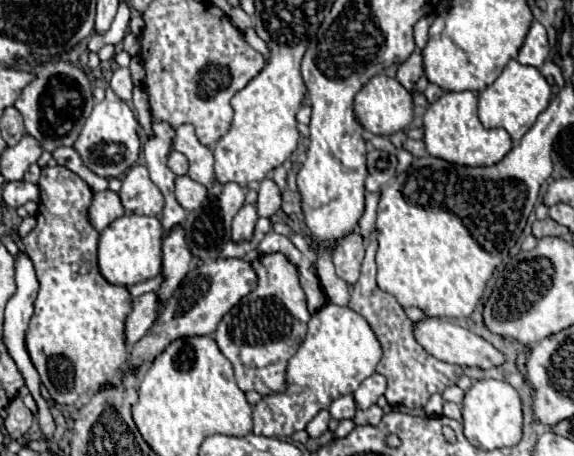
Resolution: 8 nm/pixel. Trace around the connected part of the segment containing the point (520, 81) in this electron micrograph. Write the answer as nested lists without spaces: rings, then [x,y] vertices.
[[[511,60],[501,76],[483,92],[479,92],[479,120],[485,128],[505,128],[517,142],[535,124],[537,116],[549,106],[549,98],[551,86],[545,76],[533,66],[523,66],[517,60]]]

